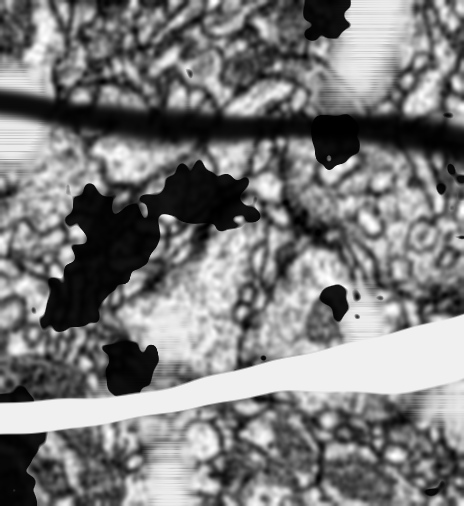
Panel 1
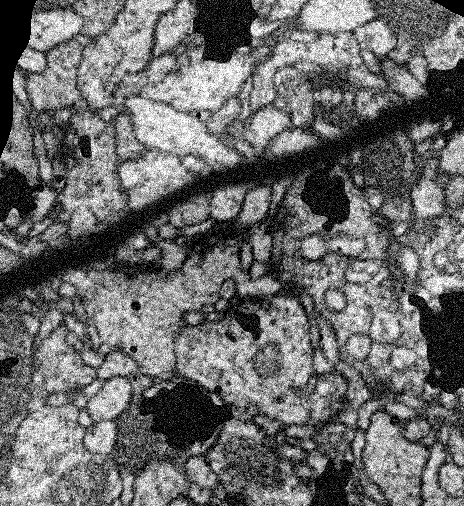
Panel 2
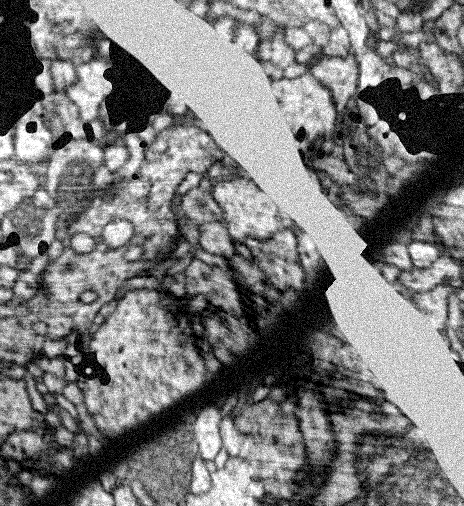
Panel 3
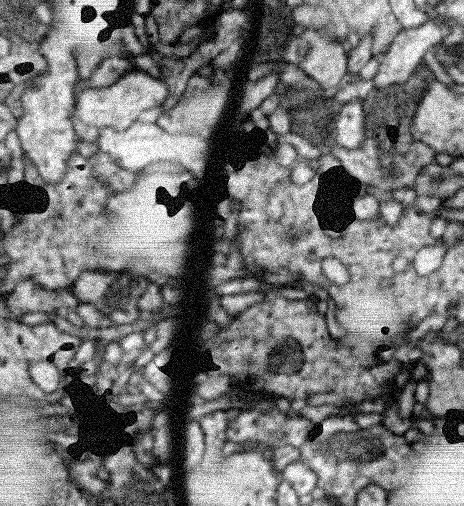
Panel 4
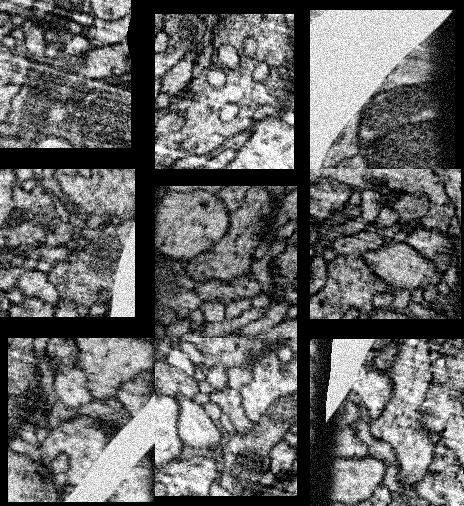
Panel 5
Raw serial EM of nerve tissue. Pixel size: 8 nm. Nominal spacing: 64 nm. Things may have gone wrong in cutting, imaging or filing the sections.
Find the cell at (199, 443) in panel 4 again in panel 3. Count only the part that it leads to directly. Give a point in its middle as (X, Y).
(206, 424)

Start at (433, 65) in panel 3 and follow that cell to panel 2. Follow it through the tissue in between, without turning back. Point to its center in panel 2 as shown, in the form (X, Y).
(182, 26)

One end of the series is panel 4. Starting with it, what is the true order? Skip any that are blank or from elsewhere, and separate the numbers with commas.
4, 1, 2, 5, 3

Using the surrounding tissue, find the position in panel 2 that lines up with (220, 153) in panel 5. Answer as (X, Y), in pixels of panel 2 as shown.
(325, 345)

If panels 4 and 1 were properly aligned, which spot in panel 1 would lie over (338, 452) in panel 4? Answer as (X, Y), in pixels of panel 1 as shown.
(360, 483)

